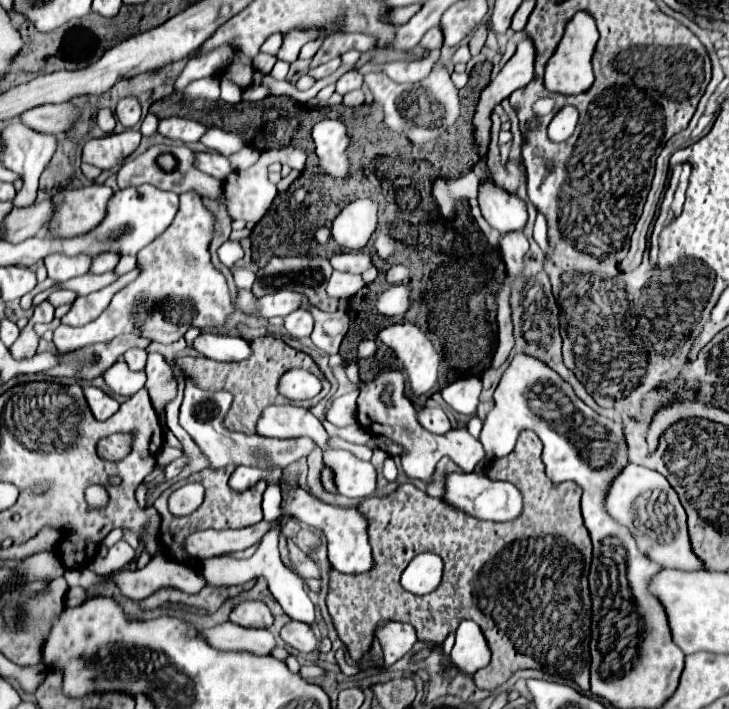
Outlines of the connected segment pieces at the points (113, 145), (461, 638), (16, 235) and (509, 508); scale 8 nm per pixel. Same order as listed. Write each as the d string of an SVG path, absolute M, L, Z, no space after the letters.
M123 130L121 134L109 134L103 138L91 138L83 146L83 162L93 164L101 170L109 170L121 164L139 146L141 132Z
M463 620L455 630L455 646L449 658L463 674L475 674L479 668L485 668L491 662L487 640L473 620Z
M45 200L31 208L17 208L7 214L7 220L3 220L3 240L17 244L25 238L31 238L39 234L39 230L51 220L53 214L53 202Z
M449 472L445 476L445 494L443 498L445 504L451 504L453 508L471 514L479 520L493 520L493 522L507 522L513 520L521 514L521 492L511 484L511 482L495 482L489 480L485 474L479 472Z

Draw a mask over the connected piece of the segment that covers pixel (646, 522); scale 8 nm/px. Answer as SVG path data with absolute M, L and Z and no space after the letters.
M629 462L615 476L615 482L611 482L611 486L607 488L607 498L603 508L607 510L607 514L611 514L611 518L615 518L615 522L629 528L631 536L637 542L637 548L659 566L679 568L679 570L705 568L691 550L687 534L687 516L677 498L677 492L659 472Z

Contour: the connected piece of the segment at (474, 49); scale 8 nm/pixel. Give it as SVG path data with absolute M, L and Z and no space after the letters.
M481 24L481 26L475 30L475 34L473 34L471 42L469 42L469 48L471 48L471 54L473 54L473 56L479 54L479 50L481 50L483 44L485 44L485 40L487 40L487 24Z

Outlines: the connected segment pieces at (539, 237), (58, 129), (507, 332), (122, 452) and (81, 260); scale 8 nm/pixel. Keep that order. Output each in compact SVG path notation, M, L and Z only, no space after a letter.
M537 212L537 218L535 218L535 228L533 228L533 238L535 242L547 252L547 222L545 222L545 216Z
M43 104L19 116L19 120L25 126L31 126L33 130L41 130L47 134L63 134L75 118L77 110L69 104Z
M511 278L505 280L503 290L497 296L497 306L499 306L497 308L497 348L493 354L491 368L499 368L507 360L507 356L515 344L513 324L511 324L511 308L509 308L509 284L511 284Z
M113 434L97 444L97 454L103 460L123 460L131 452L131 434Z
M53 254L45 260L45 268L47 268L47 276L61 284L69 278L75 278L75 276L81 276L89 270L91 266L91 258L85 256L85 254L79 254L75 258L69 258L69 256L61 256L61 254Z

